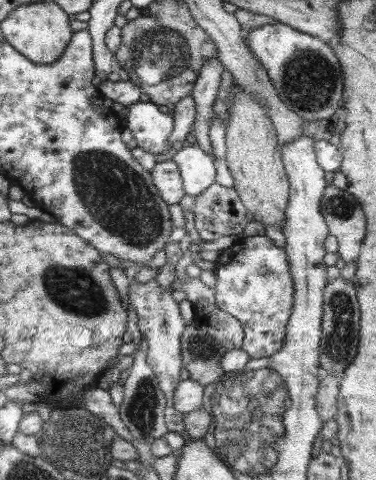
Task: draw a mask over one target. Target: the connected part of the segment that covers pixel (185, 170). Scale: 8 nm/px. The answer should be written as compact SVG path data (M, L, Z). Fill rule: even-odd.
M197 145L181 147L172 160L180 169L184 194L196 197L214 183L213 156L205 154Z

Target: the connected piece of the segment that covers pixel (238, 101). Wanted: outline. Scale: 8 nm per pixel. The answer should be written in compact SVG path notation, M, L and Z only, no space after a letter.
M240 87L228 112L225 126L226 165L233 177L233 190L253 221L264 227L282 228L288 208L289 182L273 122L269 120L267 110Z

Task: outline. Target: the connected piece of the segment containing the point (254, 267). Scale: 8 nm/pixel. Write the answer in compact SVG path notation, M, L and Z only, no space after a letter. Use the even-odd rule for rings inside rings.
M265 235L239 238L216 258L214 300L217 307L241 323L244 332L241 350L251 360L261 360L277 353L285 340L294 293L287 261L283 250L274 246Z

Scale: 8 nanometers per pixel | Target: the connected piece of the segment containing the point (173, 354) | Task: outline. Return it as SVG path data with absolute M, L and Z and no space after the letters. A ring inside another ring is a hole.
M153 279L145 284L132 281L128 289L128 300L135 310L141 339L145 338L147 341L147 366L153 371L155 379L157 379L157 386L163 392L166 400L164 406L166 430L181 435L184 431L183 414L178 413L173 408L173 392L176 390L177 383L179 383L179 374L181 374L182 358L179 358L179 336L181 336L181 332L184 332L183 328L185 328L179 304L170 295L171 290L164 291Z

